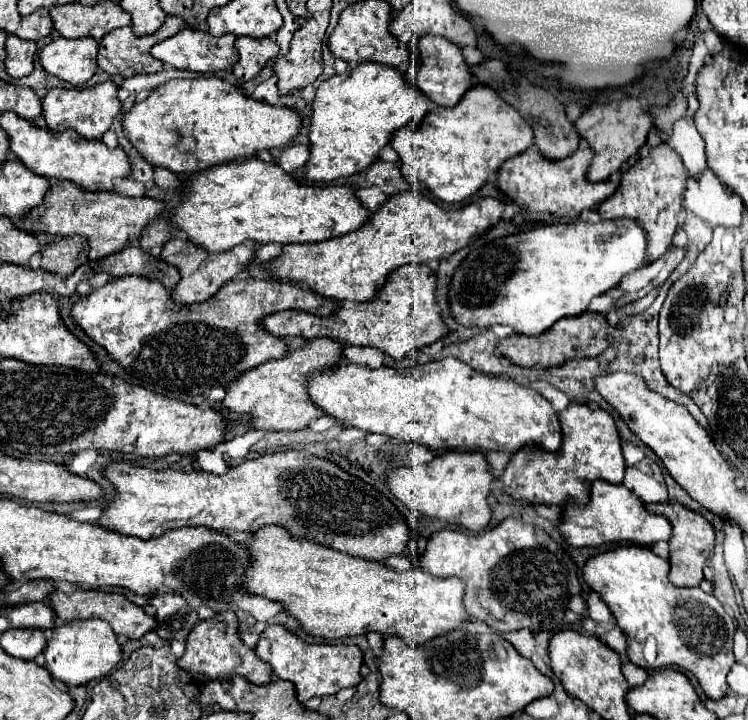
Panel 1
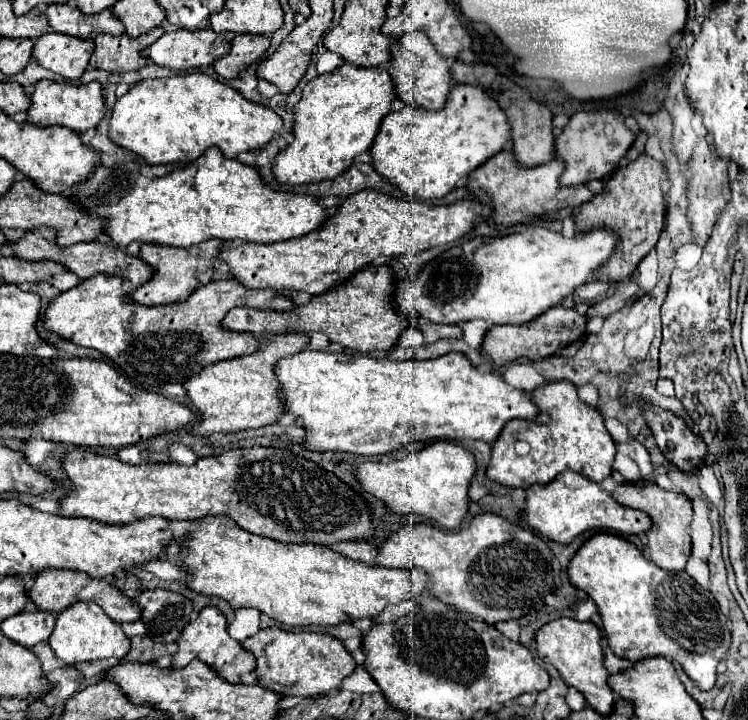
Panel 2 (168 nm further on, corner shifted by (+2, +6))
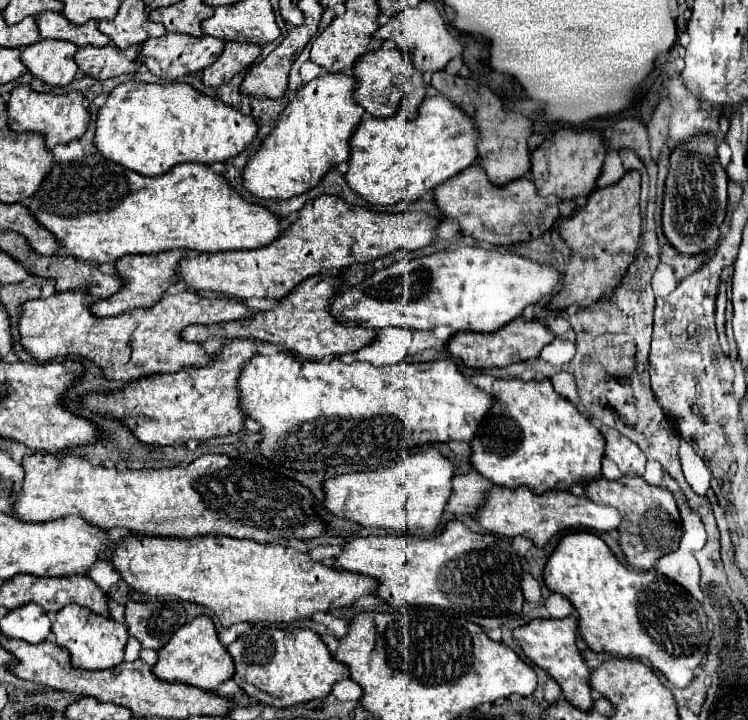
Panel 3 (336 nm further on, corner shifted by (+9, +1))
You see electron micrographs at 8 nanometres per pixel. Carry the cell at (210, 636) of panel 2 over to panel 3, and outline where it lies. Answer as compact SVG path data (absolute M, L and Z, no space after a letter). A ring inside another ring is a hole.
M195 617L191 623L175 631L169 643L159 649L159 661L153 673L163 681L177 681L177 683L185 681L187 685L197 685L199 689L217 691L217 687L223 681L233 677L235 667L229 651L221 645L217 637L213 621L209 617Z

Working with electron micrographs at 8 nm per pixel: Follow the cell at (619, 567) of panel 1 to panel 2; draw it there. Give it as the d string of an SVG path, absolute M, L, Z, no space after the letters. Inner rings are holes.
M598 532L590 540L586 540L570 560L566 572L570 584L584 590L598 606L608 646L614 654L628 658L630 662L638 662L646 656L664 656L678 662L700 690L714 688L716 666L720 660L726 658L726 652L730 648L730 620L720 610L714 596L706 588L696 584L686 572L666 572L654 562L646 560L634 544L606 532Z

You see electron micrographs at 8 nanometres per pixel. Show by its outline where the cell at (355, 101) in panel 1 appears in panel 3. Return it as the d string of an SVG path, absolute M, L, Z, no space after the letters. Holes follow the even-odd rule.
M327 73L305 83L297 91L293 101L283 109L275 129L263 141L261 149L247 163L247 171L243 171L243 181L247 191L263 199L291 199L317 187L323 175L327 175L335 165L347 161L351 155L351 137L363 117L363 107L359 107L359 103L353 97L355 85L357 79L353 75L343 75L343 73Z

